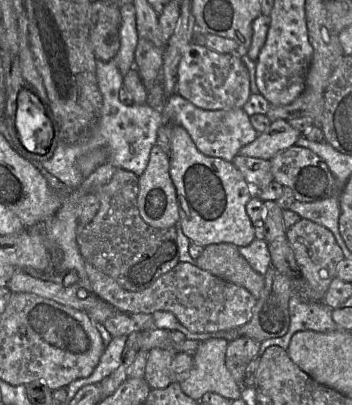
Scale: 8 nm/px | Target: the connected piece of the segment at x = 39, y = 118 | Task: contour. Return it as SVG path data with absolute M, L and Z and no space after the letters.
M23 88L18 93L16 129L20 141L28 151L37 154L46 154L46 148L34 147L36 133L41 133L39 129L48 122L47 108L41 99L31 90Z

